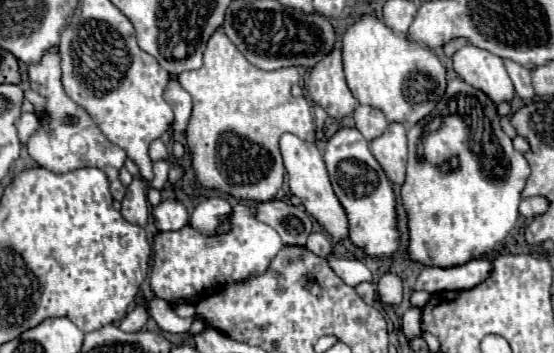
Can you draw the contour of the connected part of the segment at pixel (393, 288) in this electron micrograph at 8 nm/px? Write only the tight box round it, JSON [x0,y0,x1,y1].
[378,273,404,305]

